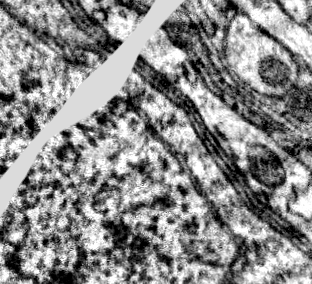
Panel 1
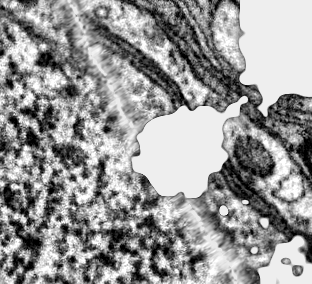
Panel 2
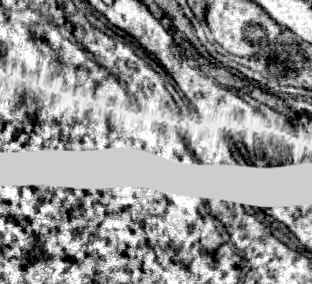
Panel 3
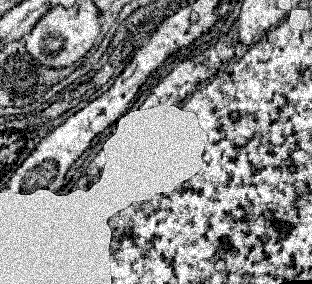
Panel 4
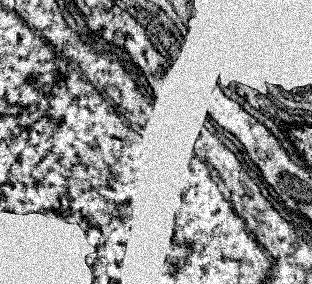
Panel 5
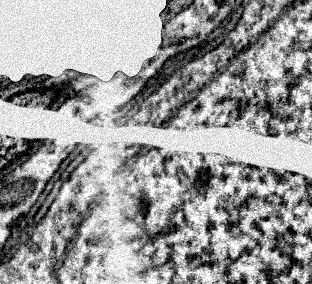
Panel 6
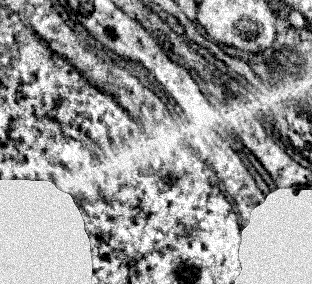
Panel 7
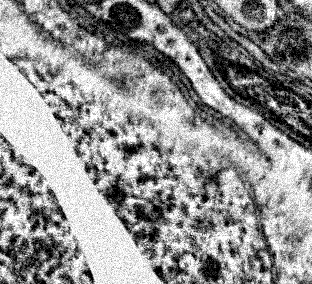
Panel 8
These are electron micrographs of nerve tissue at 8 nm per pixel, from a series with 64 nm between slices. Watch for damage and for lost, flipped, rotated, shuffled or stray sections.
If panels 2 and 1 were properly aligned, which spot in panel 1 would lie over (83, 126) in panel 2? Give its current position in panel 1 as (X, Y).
(90, 128)

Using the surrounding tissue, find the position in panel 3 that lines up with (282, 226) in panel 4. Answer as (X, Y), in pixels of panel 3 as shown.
(36, 247)

